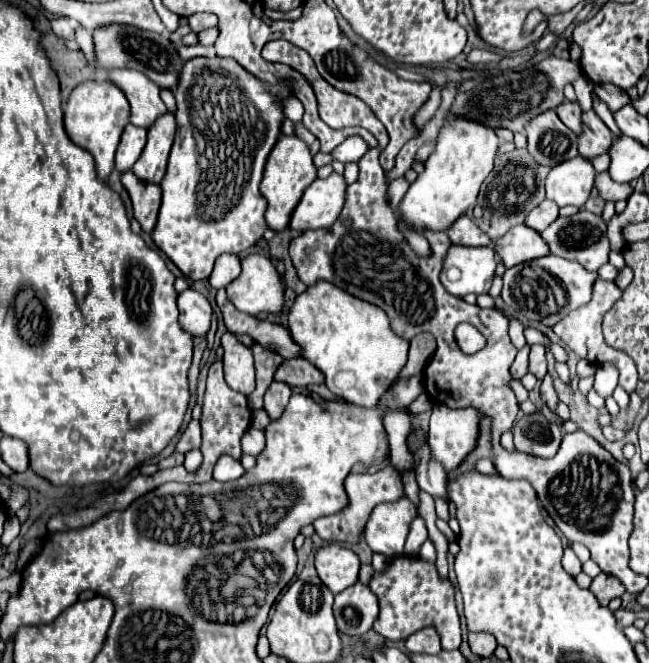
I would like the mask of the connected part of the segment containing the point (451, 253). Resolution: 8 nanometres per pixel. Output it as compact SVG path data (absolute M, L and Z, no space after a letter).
M451 245L443 259L441 283L447 293L465 297L467 293L487 293L495 275L495 253L491 247L459 247Z

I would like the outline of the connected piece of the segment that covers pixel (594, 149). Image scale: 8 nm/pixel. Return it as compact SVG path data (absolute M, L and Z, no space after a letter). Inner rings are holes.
M593 109L585 111L581 115L581 121L583 121L583 131L579 135L579 155L585 159L593 159L601 153L607 153L613 141L613 135L607 129L607 125L595 115Z

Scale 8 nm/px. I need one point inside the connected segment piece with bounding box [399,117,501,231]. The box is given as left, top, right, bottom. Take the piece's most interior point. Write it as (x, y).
(465, 150)

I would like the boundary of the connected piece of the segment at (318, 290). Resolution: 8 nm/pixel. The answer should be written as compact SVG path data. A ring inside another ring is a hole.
M317 281L297 295L289 309L289 333L301 347L299 357L323 371L327 387L339 399L359 407L375 407L407 363L409 343L391 333L387 315L329 281Z

